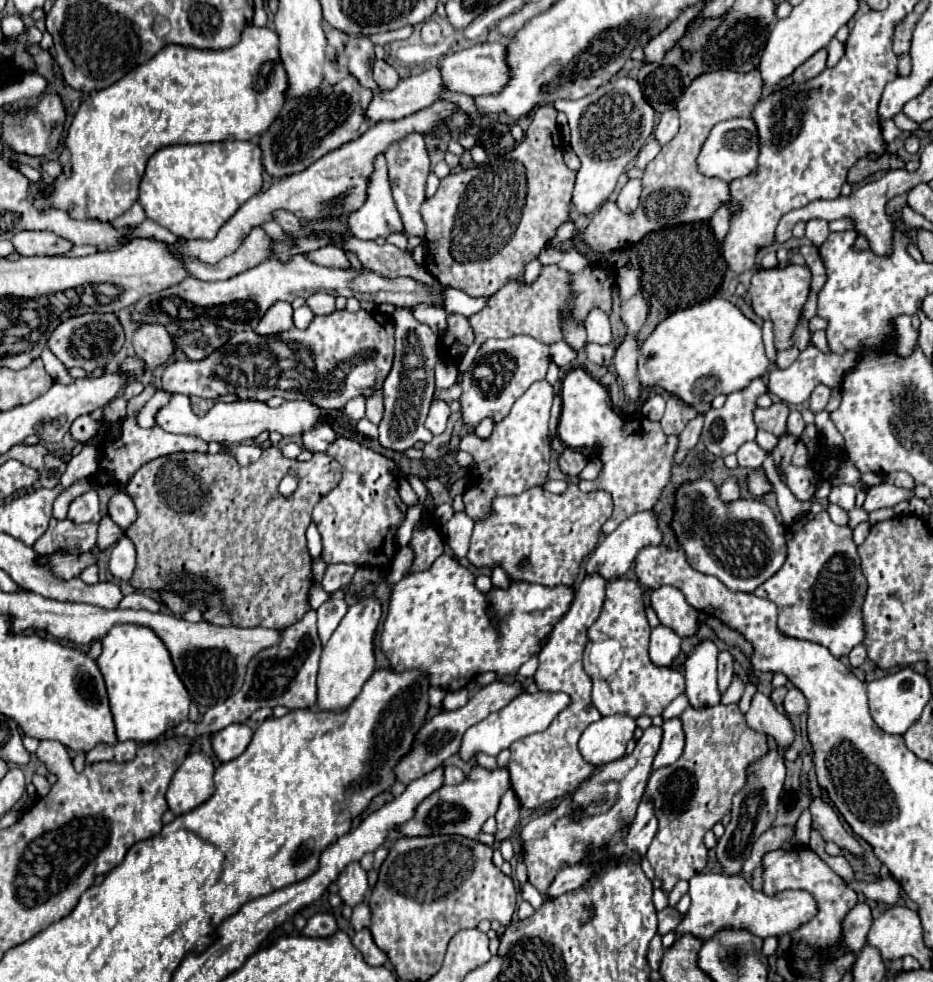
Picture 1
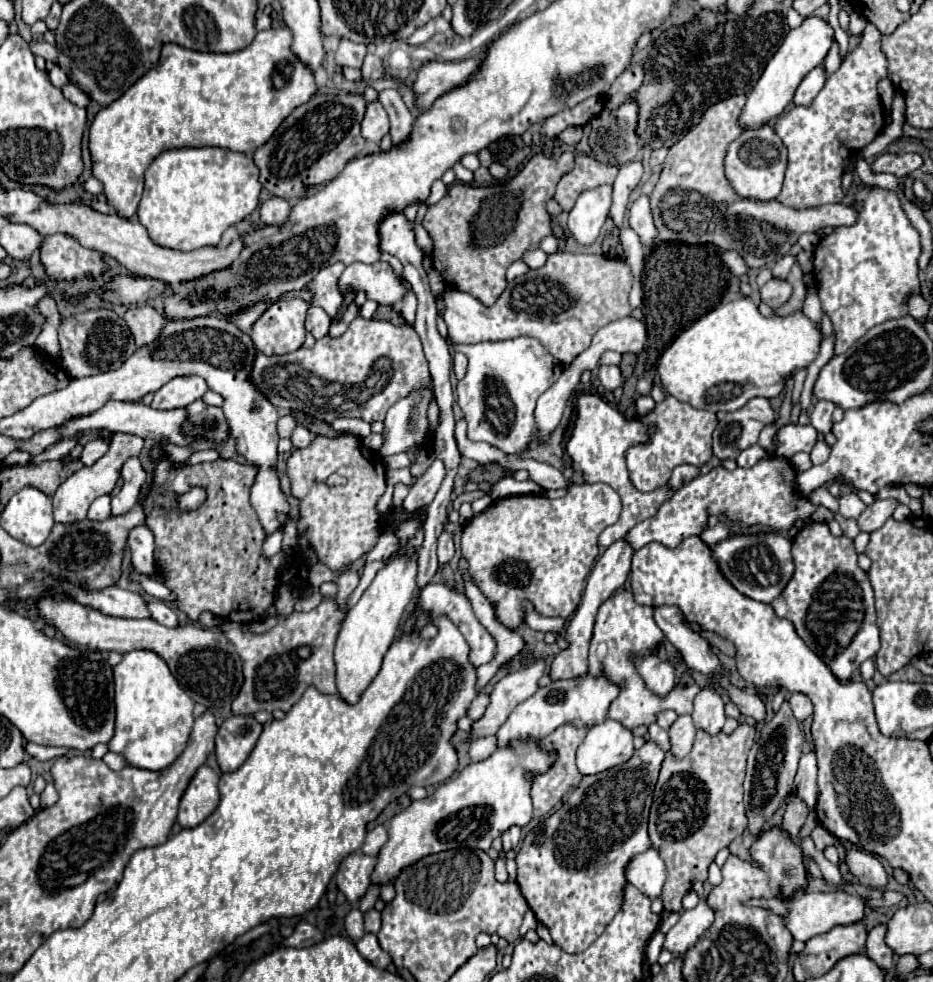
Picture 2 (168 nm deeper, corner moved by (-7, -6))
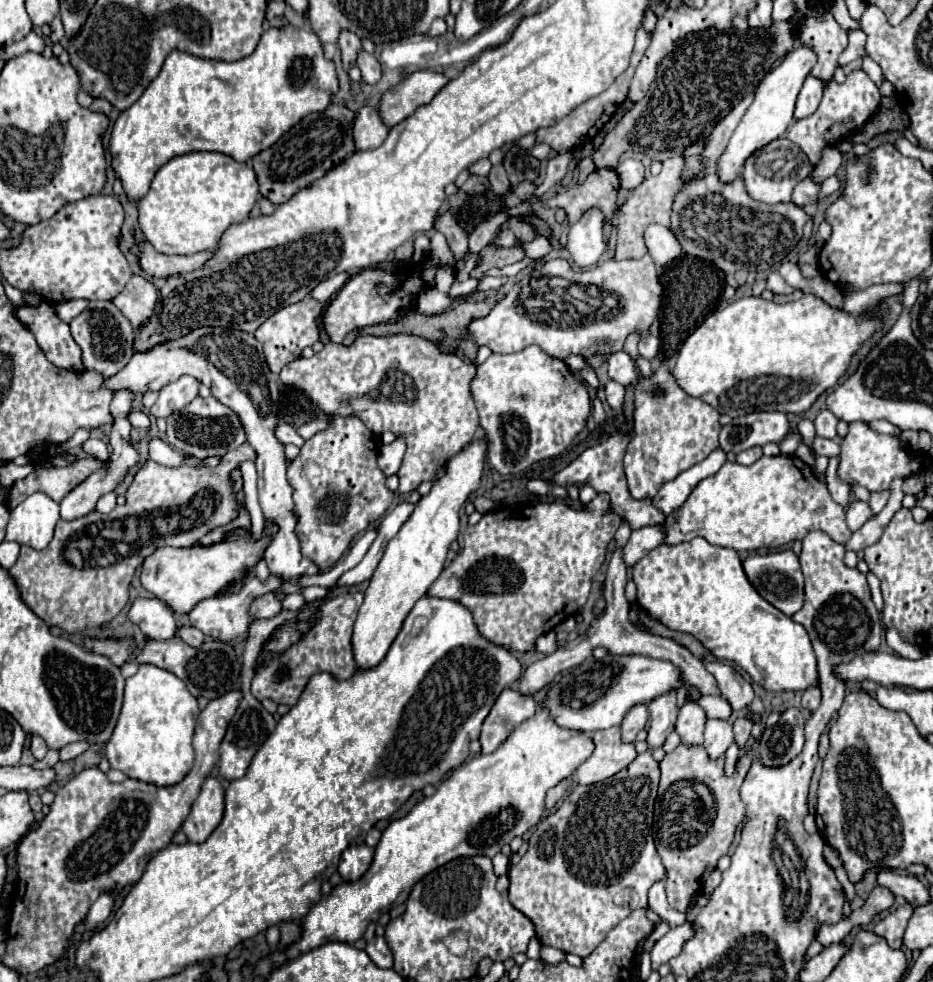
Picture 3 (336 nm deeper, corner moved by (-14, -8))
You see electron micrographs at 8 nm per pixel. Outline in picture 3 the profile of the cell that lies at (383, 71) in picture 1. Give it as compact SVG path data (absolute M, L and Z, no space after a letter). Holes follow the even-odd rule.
M360 52L358 54L358 68L362 72L362 80L366 84L376 84L382 78L382 66L374 54Z

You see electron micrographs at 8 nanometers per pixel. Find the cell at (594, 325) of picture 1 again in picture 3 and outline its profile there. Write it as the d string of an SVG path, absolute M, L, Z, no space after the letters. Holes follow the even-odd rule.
M616 352L610 356L608 360L608 374L612 380L620 382L622 386L628 384L636 384L636 372L634 372L634 362L630 360L630 356L626 352Z

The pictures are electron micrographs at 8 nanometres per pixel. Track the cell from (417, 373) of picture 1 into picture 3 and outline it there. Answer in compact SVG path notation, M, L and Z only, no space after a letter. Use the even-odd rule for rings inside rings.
M400 434L400 436L396 436L396 440L392 444L380 448L380 454L378 454L378 466L380 466L380 470L386 476L396 474L398 468L400 468L400 464L402 464L404 452L406 452L406 442L404 442L404 434Z

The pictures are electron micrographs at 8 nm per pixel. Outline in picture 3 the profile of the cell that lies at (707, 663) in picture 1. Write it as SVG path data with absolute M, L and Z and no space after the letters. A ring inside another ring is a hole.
M708 720L706 722L706 732L704 732L704 748L708 750L710 758L722 756L728 746L732 744L734 734L732 734L732 722L724 720Z

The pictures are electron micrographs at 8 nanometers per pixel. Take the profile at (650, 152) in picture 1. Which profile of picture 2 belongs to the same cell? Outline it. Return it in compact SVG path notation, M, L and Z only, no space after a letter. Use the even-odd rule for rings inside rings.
M639 160L619 166L619 174L613 184L613 206L611 206L613 222L621 220L621 224L623 224L623 214L625 214L629 196L631 196L633 188L639 184L641 176L643 176L643 164Z

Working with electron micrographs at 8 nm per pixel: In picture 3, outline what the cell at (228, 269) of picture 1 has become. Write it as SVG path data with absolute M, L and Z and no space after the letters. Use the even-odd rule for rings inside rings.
M142 240L138 248L140 248L138 264L152 278L170 278L172 274L188 274L192 270L198 270L200 266L204 266L204 262L208 262L208 258L212 258L210 250L192 256L166 256L156 252L148 240Z

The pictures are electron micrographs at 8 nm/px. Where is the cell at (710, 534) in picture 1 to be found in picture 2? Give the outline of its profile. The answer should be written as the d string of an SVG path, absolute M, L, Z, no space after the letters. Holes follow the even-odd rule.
M757 534L757 536L735 536L719 542L713 554L721 566L725 578L745 596L771 604L789 584L793 576L791 542L779 534Z

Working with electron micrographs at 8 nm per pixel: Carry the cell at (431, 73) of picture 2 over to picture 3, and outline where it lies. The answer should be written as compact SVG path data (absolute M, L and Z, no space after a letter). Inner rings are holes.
M418 70L396 86L394 92L386 92L380 100L378 112L386 126L396 126L404 118L412 116L418 106L432 102L432 98L450 82L442 72Z

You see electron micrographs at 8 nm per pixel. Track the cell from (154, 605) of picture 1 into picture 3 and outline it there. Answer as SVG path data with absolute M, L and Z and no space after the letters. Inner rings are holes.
M178 626L176 636L180 636L184 642L188 642L194 648L198 648L204 642L204 634L194 626Z

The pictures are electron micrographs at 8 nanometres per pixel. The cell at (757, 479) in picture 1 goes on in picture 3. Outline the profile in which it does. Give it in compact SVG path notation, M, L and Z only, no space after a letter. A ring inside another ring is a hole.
M762 456L752 466L742 466L736 462L726 462L714 476L704 478L688 496L680 510L668 514L664 528L664 544L682 544L696 536L706 538L714 546L724 546L732 550L756 550L756 548L778 548L794 540L802 540L812 530L824 530L834 542L848 542L852 532L846 526L844 508L836 504L828 488L814 478L808 464L798 456Z

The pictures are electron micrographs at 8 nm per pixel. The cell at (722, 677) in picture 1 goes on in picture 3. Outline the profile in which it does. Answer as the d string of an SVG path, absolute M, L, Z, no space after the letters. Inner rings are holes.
M738 716L734 720L734 738L740 748L746 746L746 742L750 738L750 730L752 730L752 720L748 716Z

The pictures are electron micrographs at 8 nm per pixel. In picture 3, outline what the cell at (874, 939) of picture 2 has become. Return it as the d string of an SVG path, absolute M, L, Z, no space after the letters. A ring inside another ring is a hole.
M904 904L900 906L896 912L888 914L886 918L882 918L876 926L874 926L874 934L882 936L890 948L900 950L902 948L902 936L908 924L908 918L912 916L912 906Z

